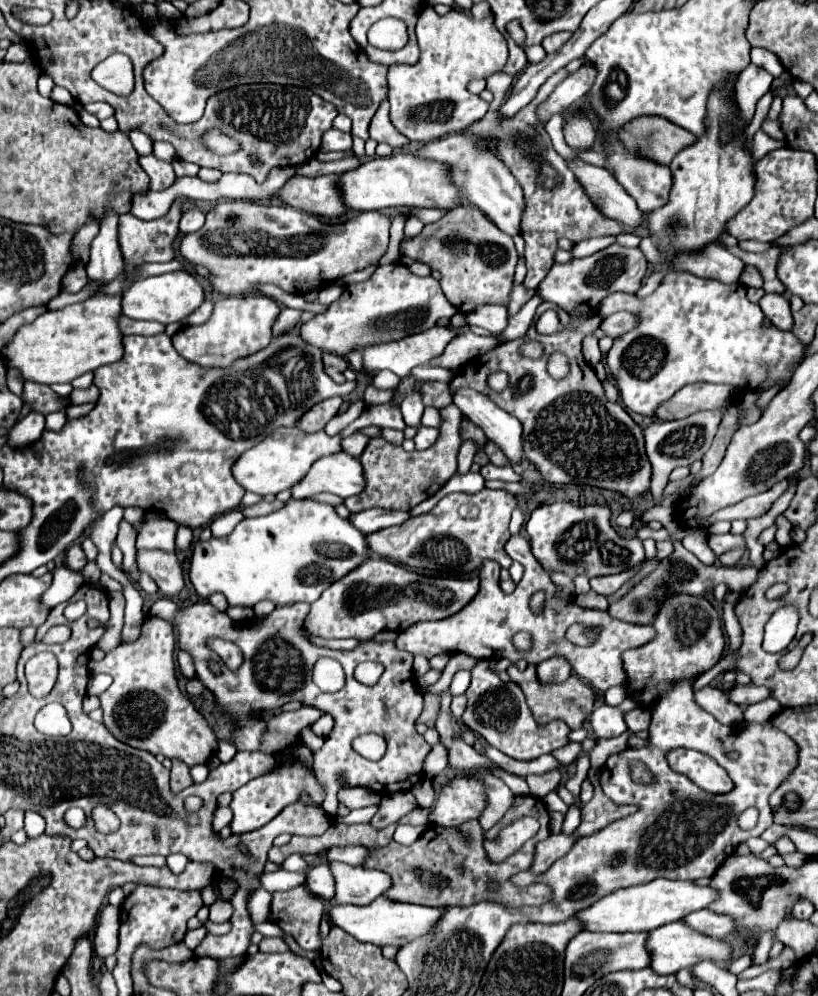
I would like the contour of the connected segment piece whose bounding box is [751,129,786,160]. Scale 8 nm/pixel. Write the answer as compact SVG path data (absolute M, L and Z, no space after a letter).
M761 129L753 137L751 145L752 154L755 160L762 159L769 152L784 147L785 141L777 141L770 138Z

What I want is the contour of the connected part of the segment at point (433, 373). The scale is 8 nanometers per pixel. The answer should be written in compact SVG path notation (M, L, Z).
M422 365L415 367L411 373L411 376L415 377L418 381L441 381L450 383L452 374L449 370L440 367L430 367L427 365Z

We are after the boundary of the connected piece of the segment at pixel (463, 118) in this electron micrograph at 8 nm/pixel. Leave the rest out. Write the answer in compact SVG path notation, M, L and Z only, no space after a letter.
M424 8L416 24L416 36L420 46L418 64L388 68L390 120L408 140L432 142L446 134L462 132L472 122L478 122L478 118L484 118L490 104L470 94L468 82L498 72L506 64L508 48L490 18L476 20L458 10L438 16L432 8Z

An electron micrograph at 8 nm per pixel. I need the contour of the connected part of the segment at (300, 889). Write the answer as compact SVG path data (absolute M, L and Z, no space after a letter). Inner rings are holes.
M302 884L293 888L293 890L286 890L286 892L274 892L272 894L272 906L270 906L270 914L268 920L274 922L276 926L280 926L286 934L294 936L294 940L298 942L300 948L304 950L318 950L320 948L320 920L324 914L324 904L320 898L316 898L314 894L310 894L306 890L306 885Z

